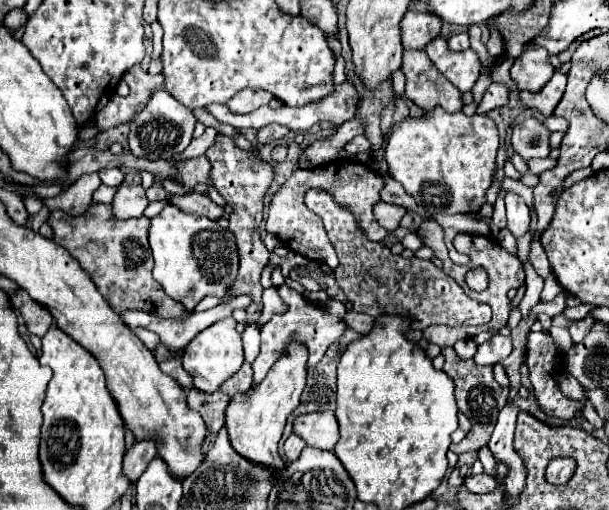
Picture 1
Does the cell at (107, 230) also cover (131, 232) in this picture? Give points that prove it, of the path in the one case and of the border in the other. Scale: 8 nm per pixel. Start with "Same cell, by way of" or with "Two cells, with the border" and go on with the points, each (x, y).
Same cell, by way of (118, 234)

